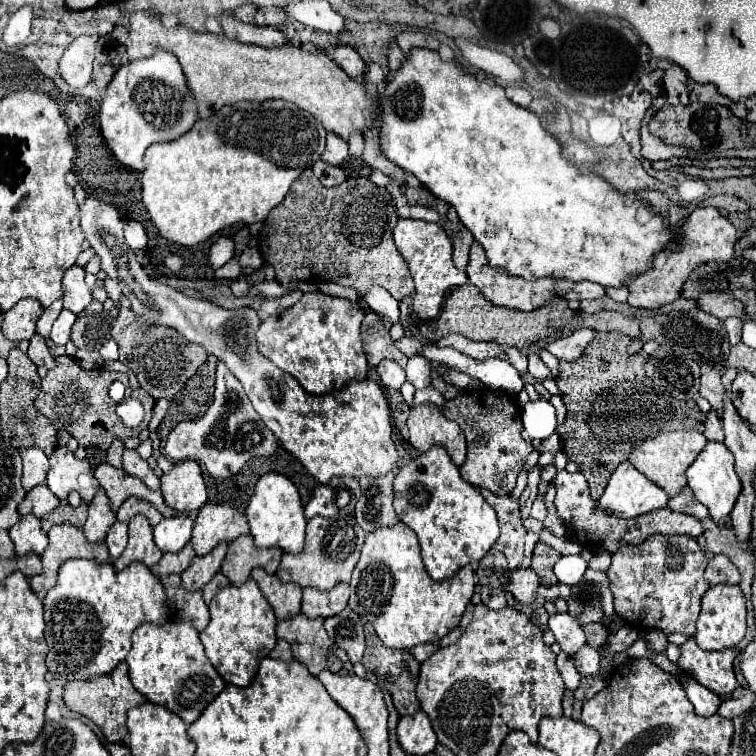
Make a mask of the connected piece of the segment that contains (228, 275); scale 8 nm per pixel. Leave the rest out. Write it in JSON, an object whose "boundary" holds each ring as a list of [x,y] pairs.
{"boundary":[[[237,257],[229,259],[223,267],[219,267],[215,271],[215,277],[217,279],[237,279],[239,275],[241,275],[241,265],[239,265],[239,259]]]}

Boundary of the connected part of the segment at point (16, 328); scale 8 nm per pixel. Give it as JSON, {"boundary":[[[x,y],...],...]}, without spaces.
{"boundary":[[[21,299],[3,315],[3,335],[9,341],[23,341],[35,335],[35,323],[41,317],[43,307],[35,299]]]}

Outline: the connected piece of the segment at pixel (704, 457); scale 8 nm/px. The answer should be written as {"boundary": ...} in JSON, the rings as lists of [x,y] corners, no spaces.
{"boundary":[[[707,441],[705,449],[689,465],[685,475],[687,475],[687,485],[693,489],[693,495],[697,497],[697,501],[701,501],[709,509],[711,519],[715,523],[723,517],[729,517],[729,513],[741,493],[741,481],[735,473],[735,457],[721,441]]]}

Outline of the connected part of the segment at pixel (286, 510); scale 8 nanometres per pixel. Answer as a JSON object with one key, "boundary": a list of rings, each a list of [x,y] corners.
{"boundary":[[[265,473],[253,491],[253,497],[247,505],[247,521],[255,545],[259,547],[279,547],[289,553],[301,553],[305,543],[305,515],[299,499],[297,487],[281,473]]]}

